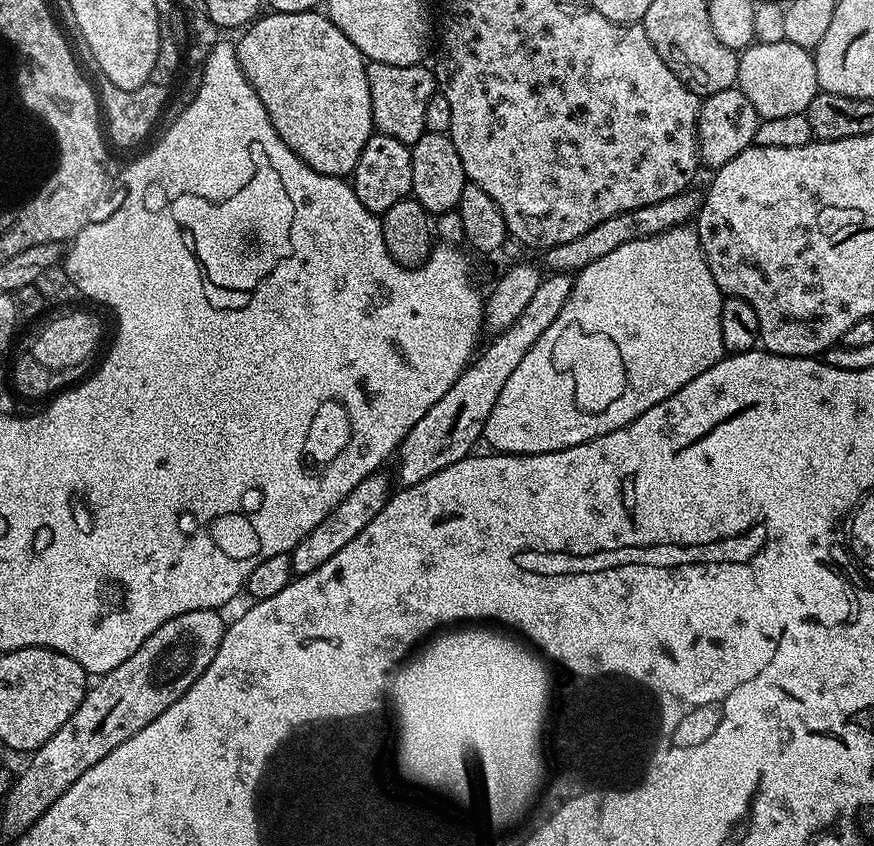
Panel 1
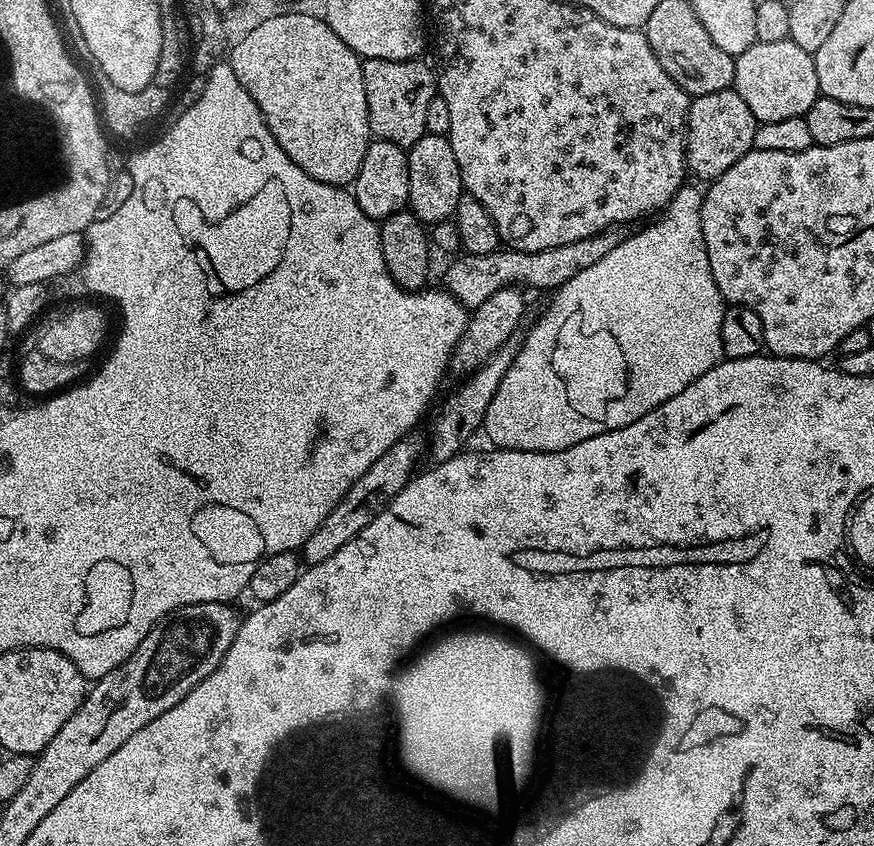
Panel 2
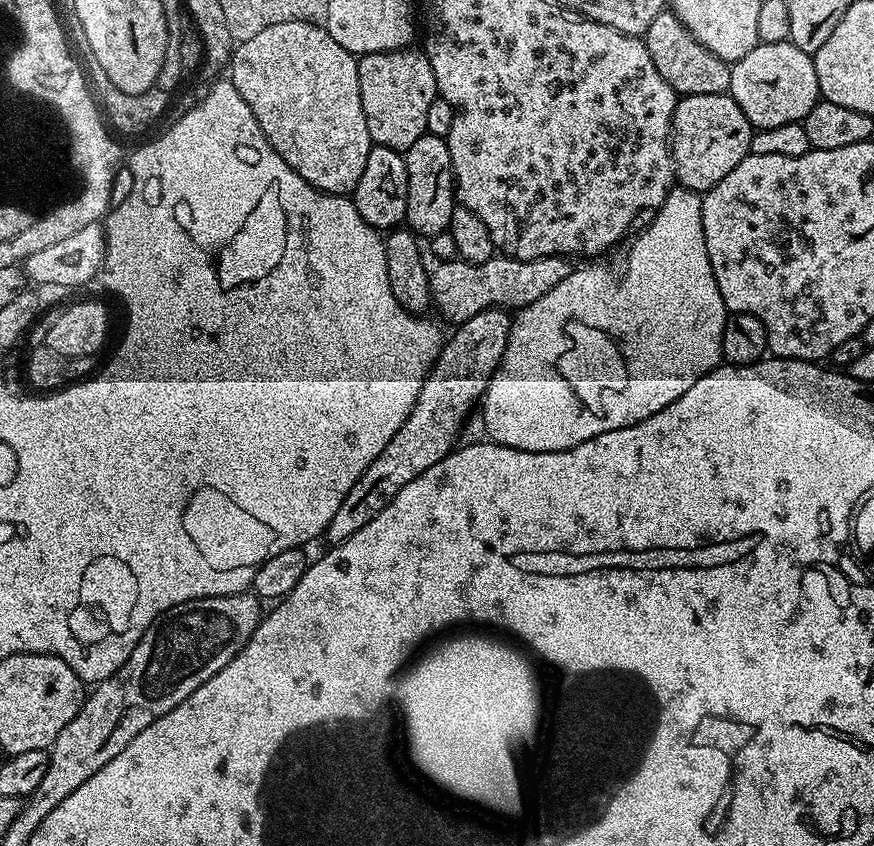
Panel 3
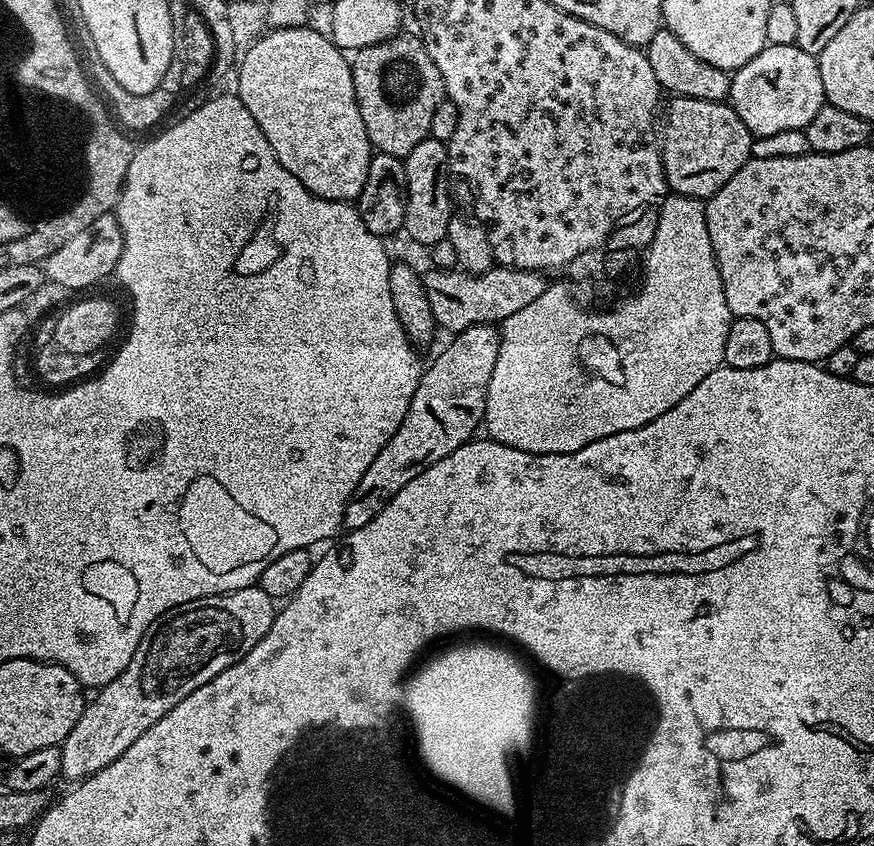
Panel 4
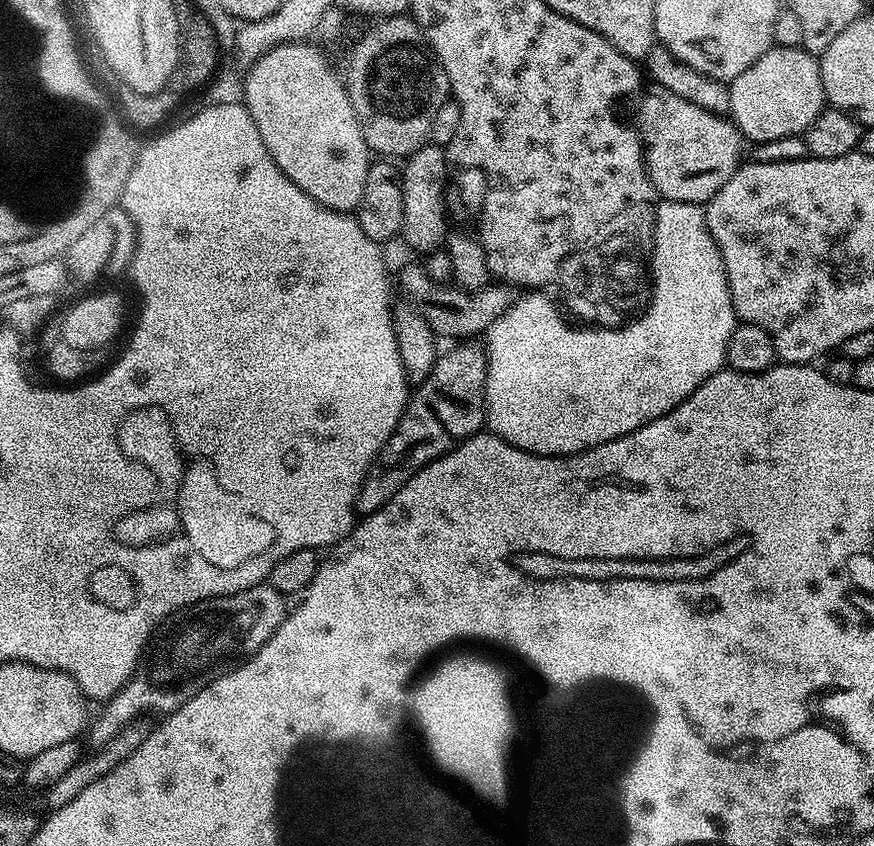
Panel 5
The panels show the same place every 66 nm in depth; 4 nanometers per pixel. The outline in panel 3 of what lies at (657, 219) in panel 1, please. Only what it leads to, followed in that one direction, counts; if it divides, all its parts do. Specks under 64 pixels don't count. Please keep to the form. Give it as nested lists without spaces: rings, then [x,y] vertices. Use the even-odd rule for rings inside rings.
[[[493,254],[486,262],[471,264],[469,260],[445,260],[437,263],[431,269],[428,281],[432,291],[432,302],[435,311],[440,311],[451,322],[459,322],[474,318],[474,314],[482,314],[487,308],[503,308],[505,310],[519,310],[527,304],[538,302],[542,294],[556,291],[556,287],[564,282],[574,271],[573,261],[566,256],[547,256],[541,260],[515,260],[512,256]]]

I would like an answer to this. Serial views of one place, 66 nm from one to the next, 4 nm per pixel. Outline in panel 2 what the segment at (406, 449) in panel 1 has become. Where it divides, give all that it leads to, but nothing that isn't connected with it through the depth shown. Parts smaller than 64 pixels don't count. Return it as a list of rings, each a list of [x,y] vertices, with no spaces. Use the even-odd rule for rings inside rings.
[[[519,335],[509,338],[481,368],[477,368],[475,372],[471,373],[465,379],[468,381],[441,406],[440,413],[437,414],[436,421],[432,424],[432,440],[430,436],[430,456],[432,452],[433,461],[449,460],[460,455],[465,451],[467,444],[464,443],[475,432],[481,431],[486,418],[486,410],[490,410],[490,402],[494,398],[502,378],[506,378],[506,370],[510,370],[514,358],[519,354],[521,343]]]

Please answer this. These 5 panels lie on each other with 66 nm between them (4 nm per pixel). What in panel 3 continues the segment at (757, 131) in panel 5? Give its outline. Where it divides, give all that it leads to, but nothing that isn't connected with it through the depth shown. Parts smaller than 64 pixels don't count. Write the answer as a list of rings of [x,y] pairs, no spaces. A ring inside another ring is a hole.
[[[788,40],[773,44],[757,44],[750,54],[731,65],[728,92],[742,106],[742,114],[752,123],[753,129],[773,128],[799,124],[821,99],[815,59],[798,50]]]

